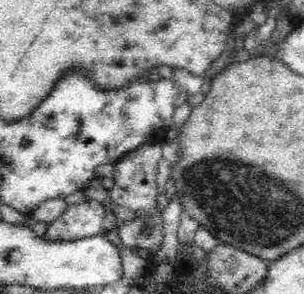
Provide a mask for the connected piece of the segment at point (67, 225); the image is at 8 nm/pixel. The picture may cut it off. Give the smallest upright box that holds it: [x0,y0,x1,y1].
[44,199,105,242]

